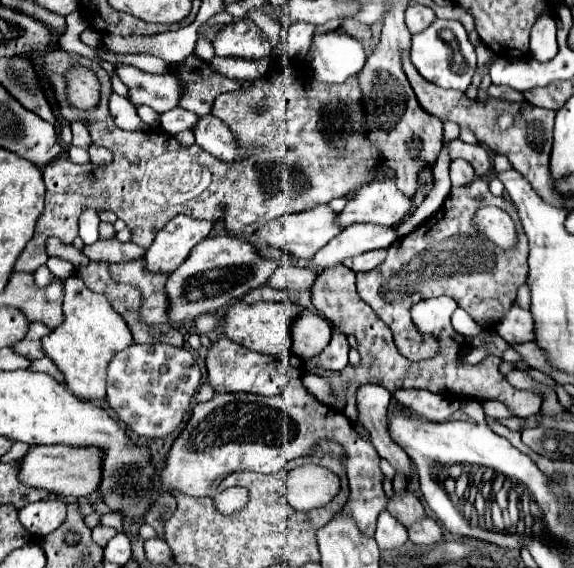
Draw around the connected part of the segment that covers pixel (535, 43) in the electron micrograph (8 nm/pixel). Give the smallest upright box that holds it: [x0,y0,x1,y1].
[529,17,557,61]

